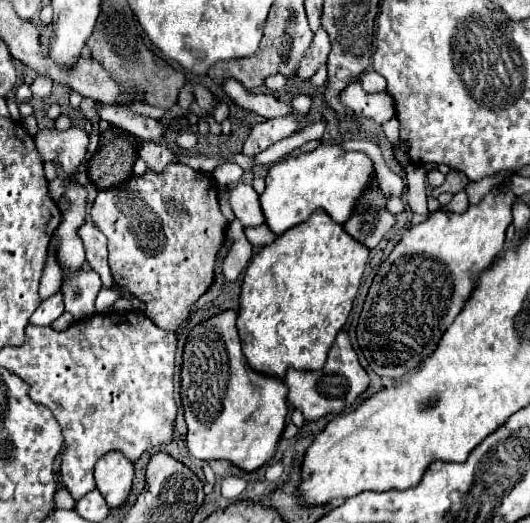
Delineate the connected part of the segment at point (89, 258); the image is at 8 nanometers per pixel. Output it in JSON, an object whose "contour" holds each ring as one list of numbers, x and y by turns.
{"contour":[[86,218,82,226,82,242,86,250,86,262,90,264,92,270,96,270,102,278,102,286,110,288,112,286,112,274,108,268,108,248,106,248,106,236,94,226,90,218]]}

